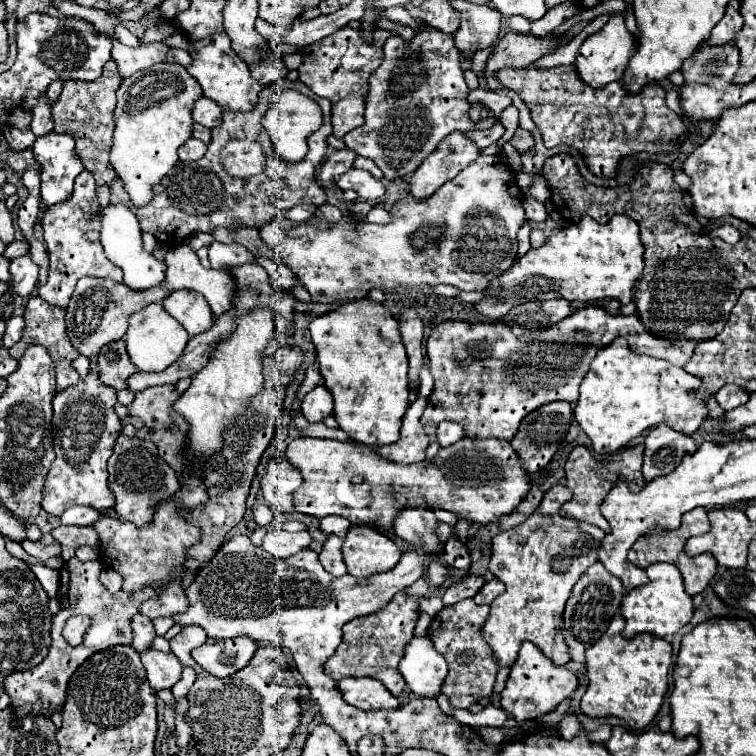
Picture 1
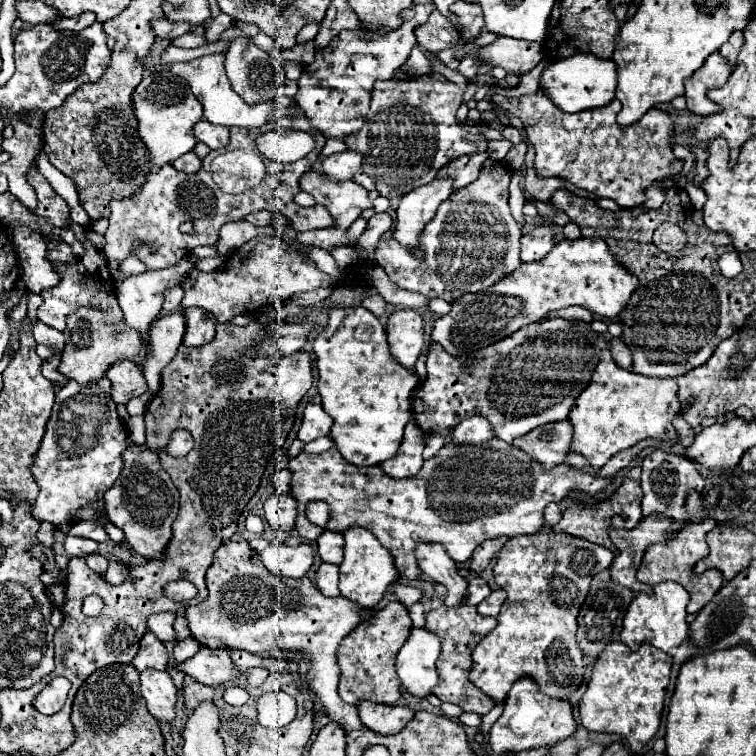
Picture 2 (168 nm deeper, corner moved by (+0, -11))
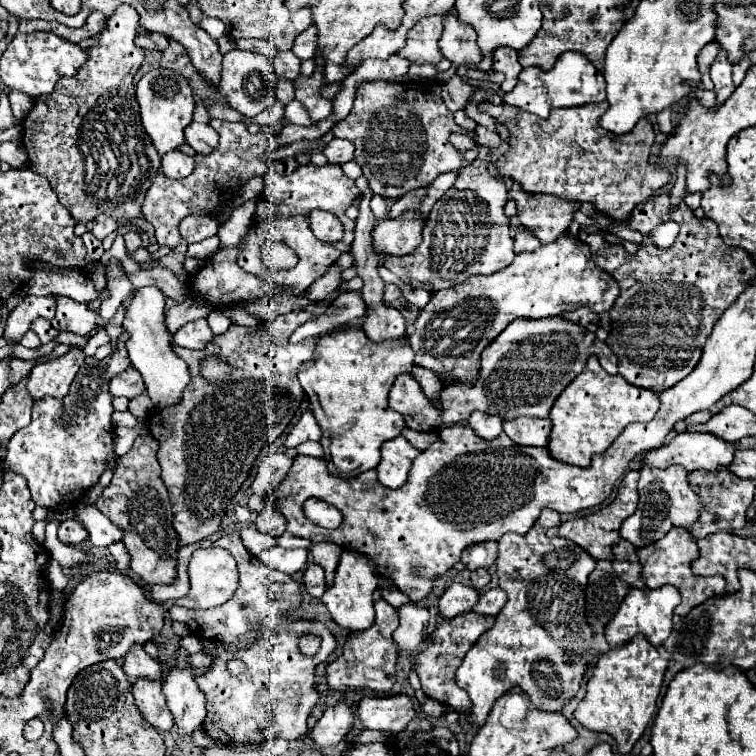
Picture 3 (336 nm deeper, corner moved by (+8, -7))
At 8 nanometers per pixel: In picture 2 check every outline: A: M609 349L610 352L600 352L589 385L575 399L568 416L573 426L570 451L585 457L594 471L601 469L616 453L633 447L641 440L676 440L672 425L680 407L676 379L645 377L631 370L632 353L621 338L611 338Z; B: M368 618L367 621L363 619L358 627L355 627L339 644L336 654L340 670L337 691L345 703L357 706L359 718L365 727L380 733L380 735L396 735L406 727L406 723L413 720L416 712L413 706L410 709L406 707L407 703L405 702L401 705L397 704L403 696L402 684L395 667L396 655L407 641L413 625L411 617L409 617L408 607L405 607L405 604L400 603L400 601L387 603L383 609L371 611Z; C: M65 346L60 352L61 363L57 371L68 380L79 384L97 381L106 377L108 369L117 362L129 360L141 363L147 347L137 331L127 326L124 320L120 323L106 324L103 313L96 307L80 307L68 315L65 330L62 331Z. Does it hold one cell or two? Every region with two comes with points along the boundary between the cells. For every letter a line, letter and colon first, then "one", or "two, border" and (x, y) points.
A: two, border (610, 351), (611, 358), (617, 364), (622, 368), (630, 370)
B: two, border (396, 704), (385, 704), (363, 699), (357, 706)
C: one

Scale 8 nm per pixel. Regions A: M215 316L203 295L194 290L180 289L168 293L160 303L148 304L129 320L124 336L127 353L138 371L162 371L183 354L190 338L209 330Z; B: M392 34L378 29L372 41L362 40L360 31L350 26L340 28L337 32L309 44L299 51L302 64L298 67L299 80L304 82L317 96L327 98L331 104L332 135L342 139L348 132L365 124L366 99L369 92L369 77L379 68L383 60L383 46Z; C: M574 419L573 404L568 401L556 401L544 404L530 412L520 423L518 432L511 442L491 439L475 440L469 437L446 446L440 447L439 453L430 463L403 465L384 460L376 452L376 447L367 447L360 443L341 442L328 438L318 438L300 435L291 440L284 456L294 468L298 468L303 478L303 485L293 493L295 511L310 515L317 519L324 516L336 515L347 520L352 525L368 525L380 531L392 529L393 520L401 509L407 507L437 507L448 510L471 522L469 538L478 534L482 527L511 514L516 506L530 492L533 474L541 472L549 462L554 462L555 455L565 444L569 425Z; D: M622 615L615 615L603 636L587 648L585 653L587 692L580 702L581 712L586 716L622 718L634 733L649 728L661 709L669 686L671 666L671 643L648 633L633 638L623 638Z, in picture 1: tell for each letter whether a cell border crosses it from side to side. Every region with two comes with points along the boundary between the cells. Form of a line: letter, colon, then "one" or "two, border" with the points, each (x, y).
A: two, border (160, 303), (176, 319), (190, 337)
B: one
C: two, border (510, 442), (510, 446), (514, 450), (522, 468), (531, 476)
D: one

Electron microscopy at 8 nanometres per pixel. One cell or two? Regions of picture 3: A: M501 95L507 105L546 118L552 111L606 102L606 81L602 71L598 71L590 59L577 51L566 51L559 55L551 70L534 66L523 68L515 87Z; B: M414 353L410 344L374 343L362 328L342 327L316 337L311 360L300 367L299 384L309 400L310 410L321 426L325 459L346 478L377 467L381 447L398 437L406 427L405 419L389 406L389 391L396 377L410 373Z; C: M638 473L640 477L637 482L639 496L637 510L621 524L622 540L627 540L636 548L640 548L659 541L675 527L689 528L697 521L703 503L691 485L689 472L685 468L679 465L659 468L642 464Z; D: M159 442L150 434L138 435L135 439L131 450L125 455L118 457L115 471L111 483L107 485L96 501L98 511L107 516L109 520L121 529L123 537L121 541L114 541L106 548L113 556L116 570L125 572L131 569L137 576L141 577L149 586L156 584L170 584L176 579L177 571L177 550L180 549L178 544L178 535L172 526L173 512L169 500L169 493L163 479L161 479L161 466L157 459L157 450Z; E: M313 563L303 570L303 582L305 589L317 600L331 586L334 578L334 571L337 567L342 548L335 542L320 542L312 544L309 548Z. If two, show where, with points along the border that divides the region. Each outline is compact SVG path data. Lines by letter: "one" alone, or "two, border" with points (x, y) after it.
A: one
B: one
C: one
D: two, border (122, 540), (129, 555), (130, 567)
E: two, border (313, 562), (318, 563), (323, 568), (327, 587)

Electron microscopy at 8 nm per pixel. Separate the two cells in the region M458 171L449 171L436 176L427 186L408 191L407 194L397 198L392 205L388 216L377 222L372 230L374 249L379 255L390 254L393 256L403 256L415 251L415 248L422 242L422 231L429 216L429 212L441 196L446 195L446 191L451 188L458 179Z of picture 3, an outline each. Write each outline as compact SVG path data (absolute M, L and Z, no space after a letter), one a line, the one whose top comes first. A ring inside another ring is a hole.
M458 171L445 172L436 176L427 186L408 191L397 198L387 217L394 218L404 211L418 209L427 218L437 200L446 195L446 191L457 182L458 175Z
M421 210L404 211L394 218L386 217L372 230L374 249L379 255L403 256L415 251L422 242L426 218Z

